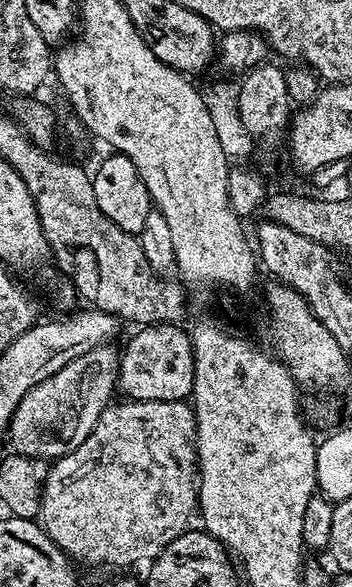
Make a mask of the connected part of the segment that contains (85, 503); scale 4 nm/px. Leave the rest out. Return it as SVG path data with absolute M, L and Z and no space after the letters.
M121 400L121 405L112 403L102 411L101 417L94 424L94 429L86 441L65 457L51 462L46 483L40 500L39 524L44 534L68 554L75 562L85 561L88 565L132 565L135 561L151 563L167 545L174 543L190 525L188 520L194 517L198 509L198 462L196 460L196 411L187 400L183 401L134 401Z

